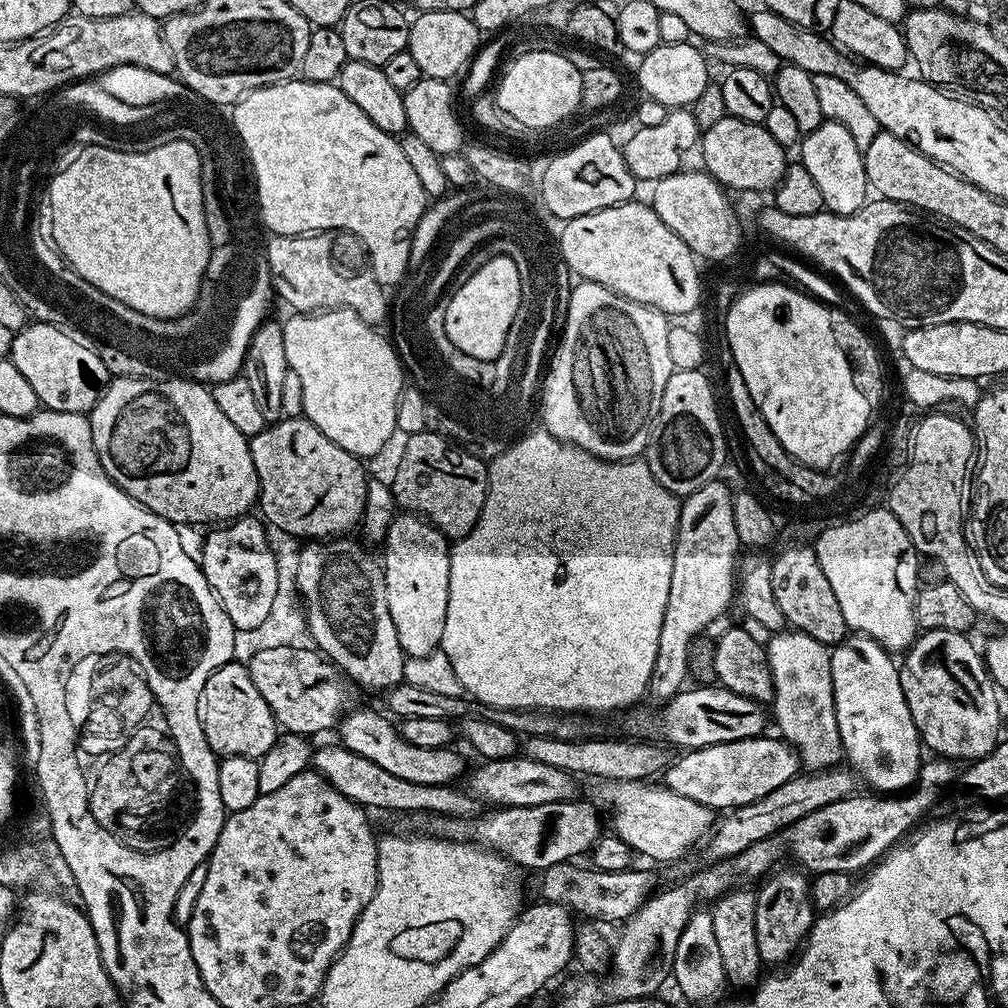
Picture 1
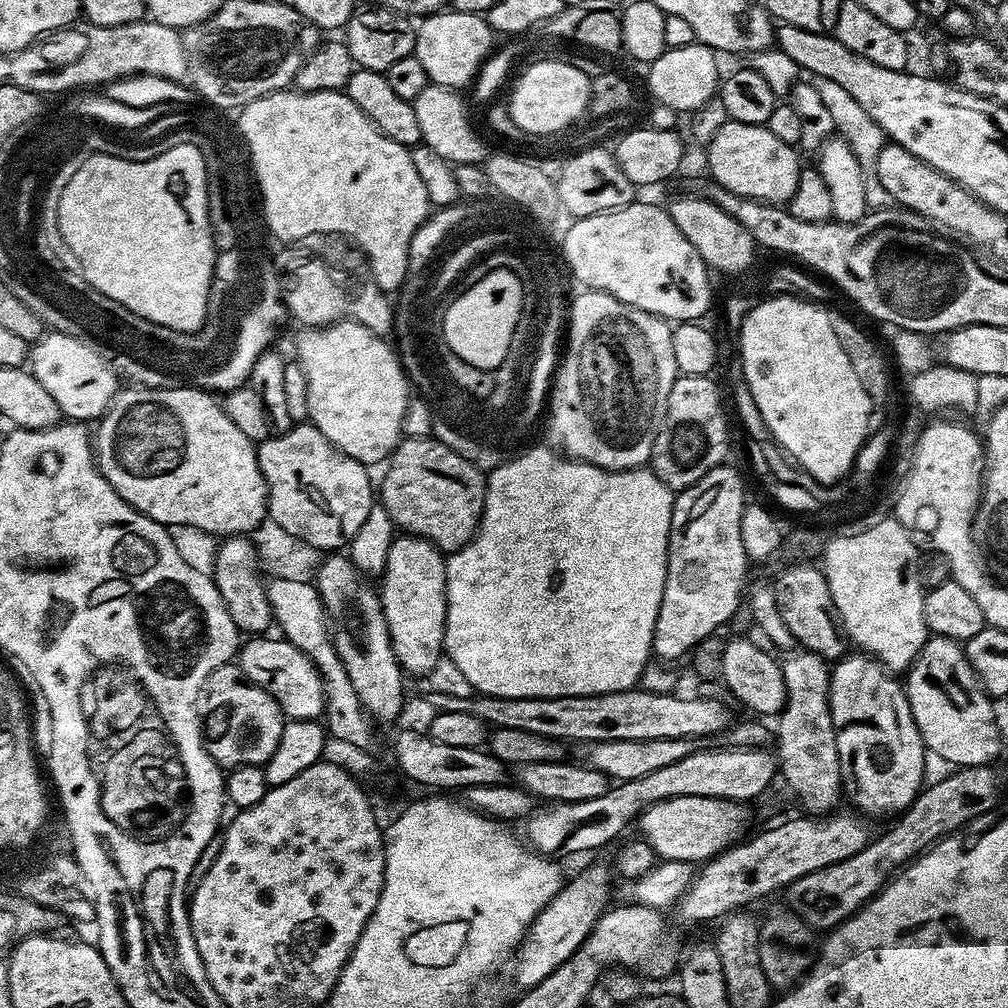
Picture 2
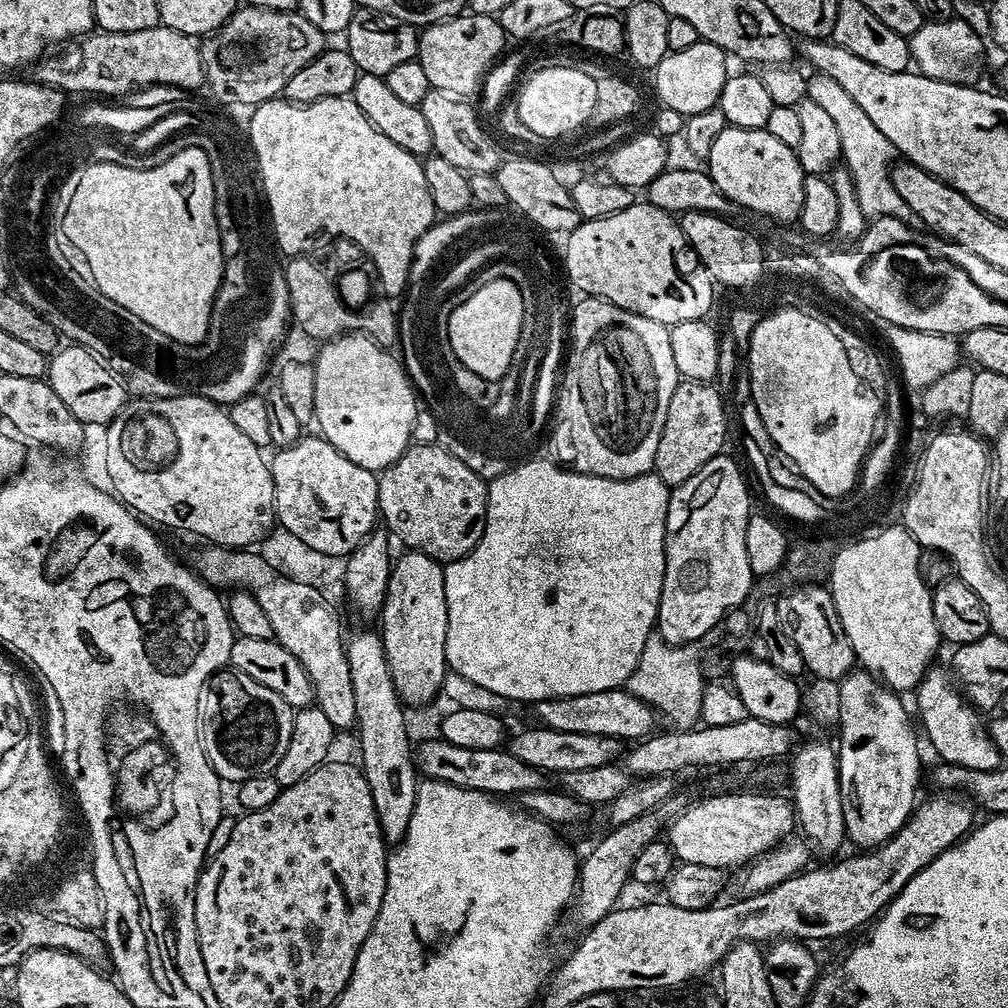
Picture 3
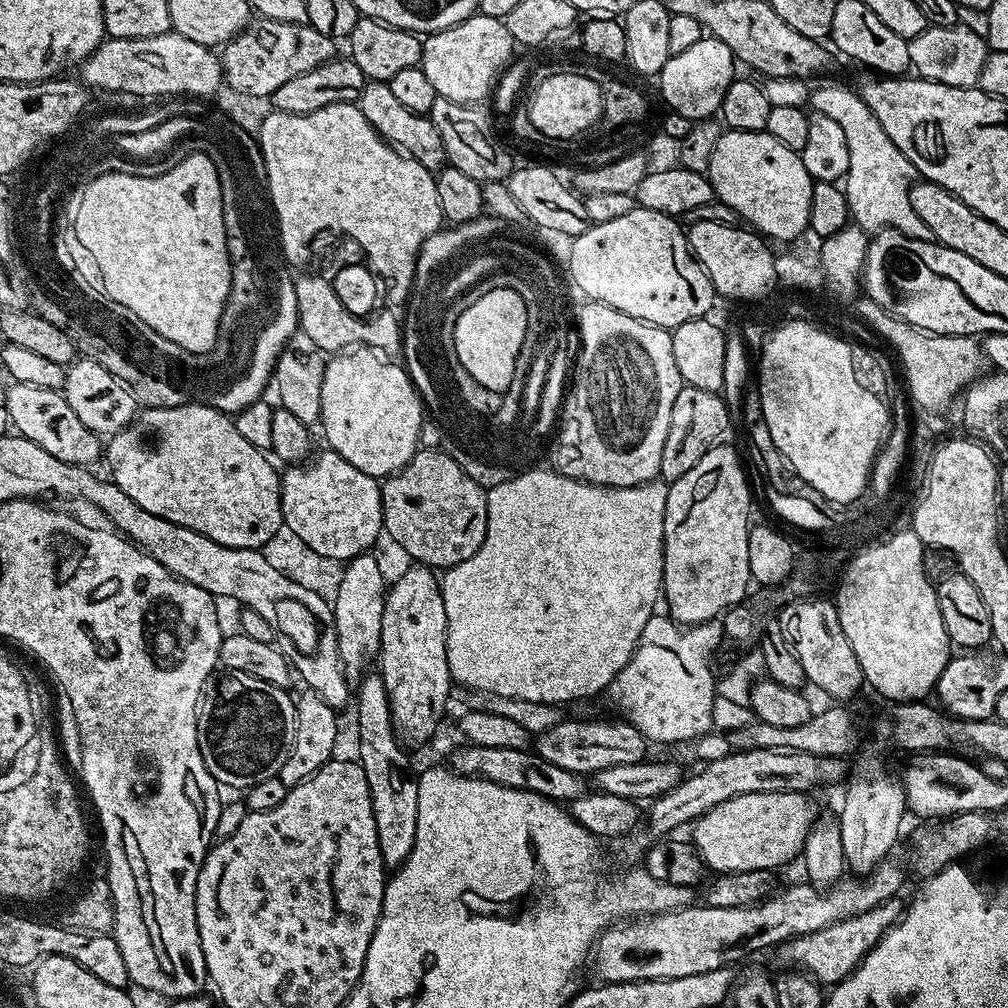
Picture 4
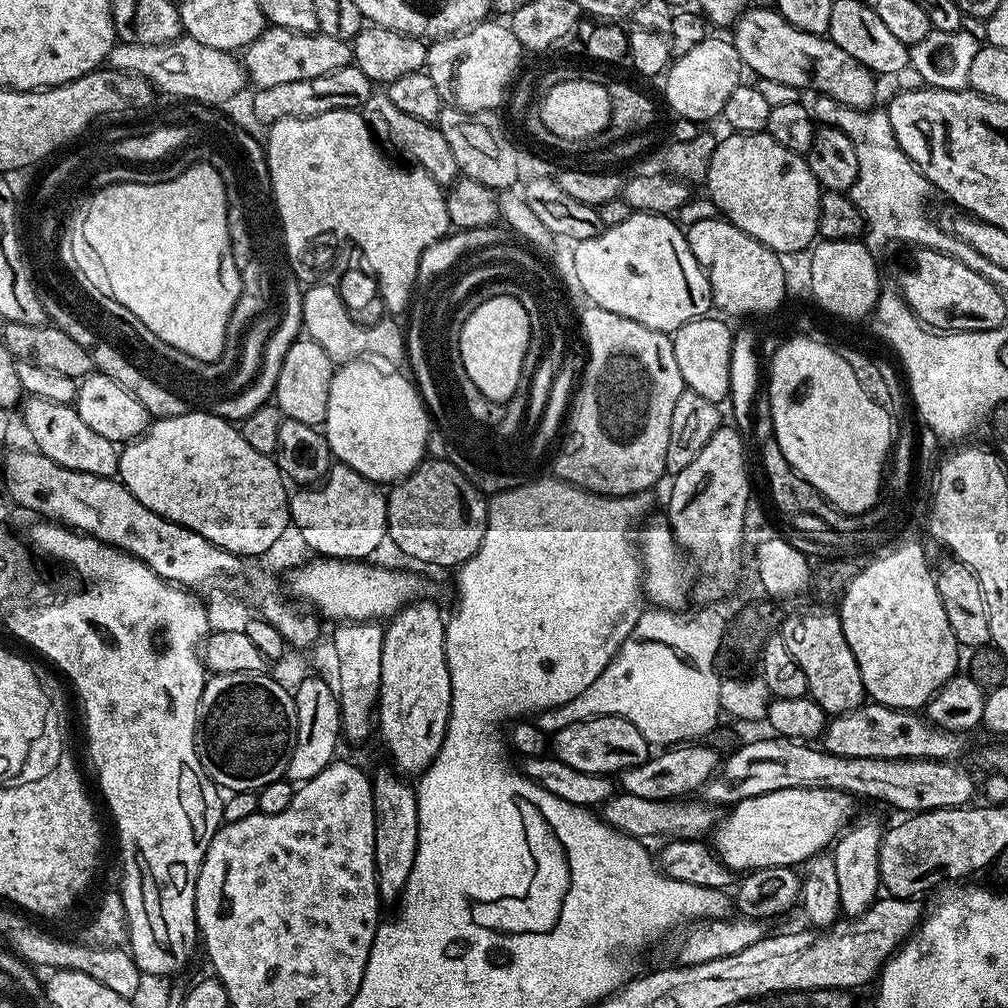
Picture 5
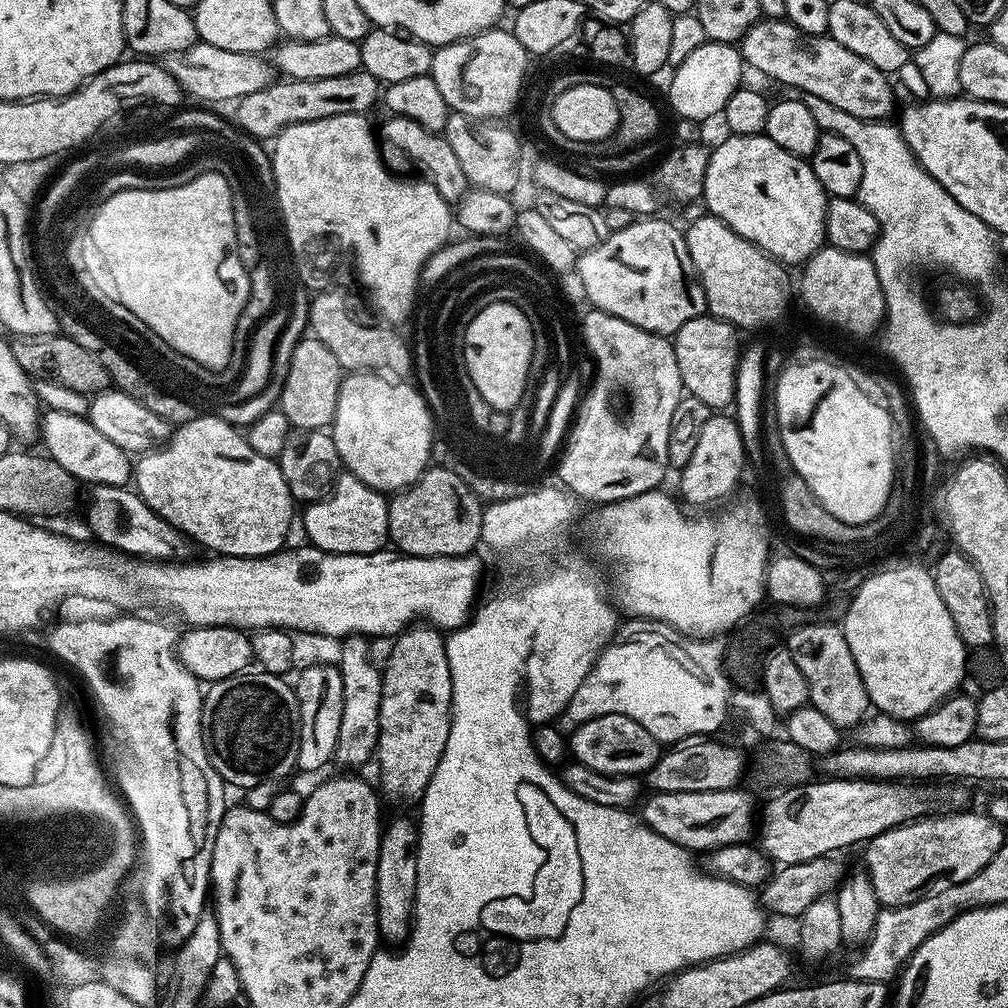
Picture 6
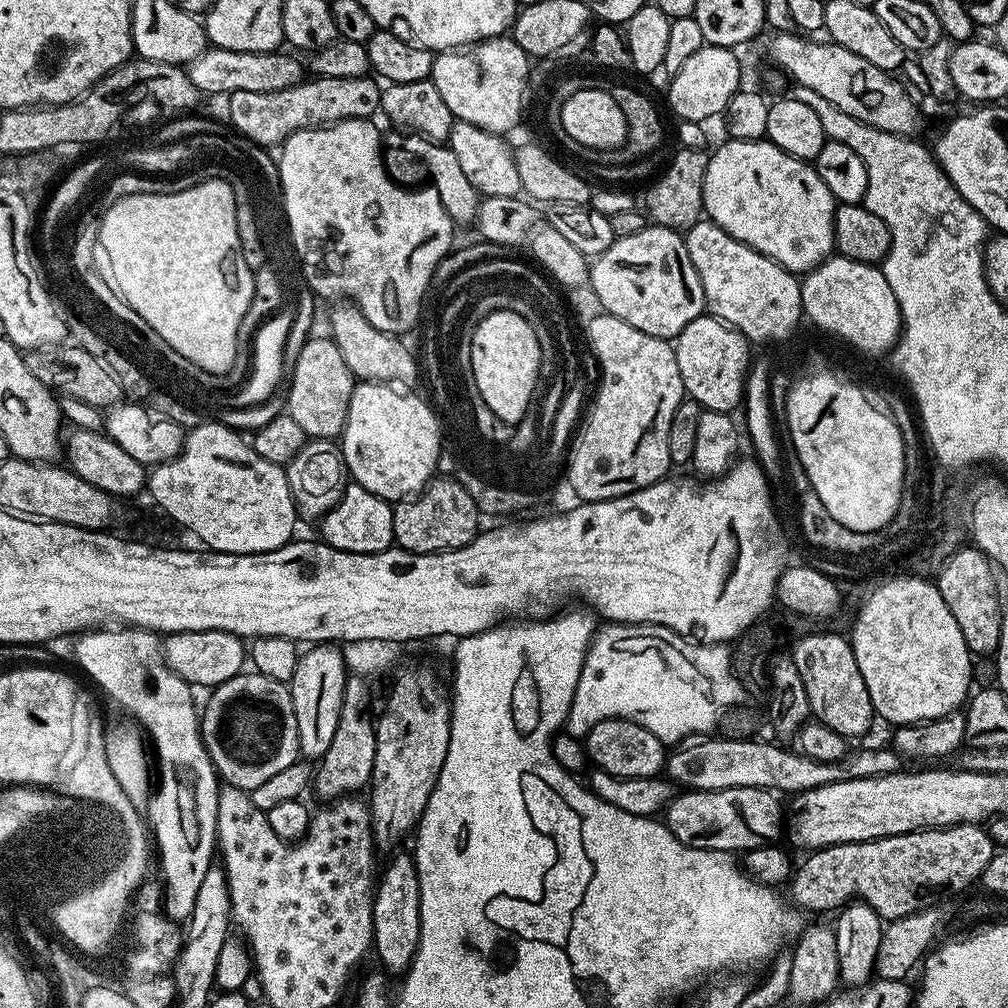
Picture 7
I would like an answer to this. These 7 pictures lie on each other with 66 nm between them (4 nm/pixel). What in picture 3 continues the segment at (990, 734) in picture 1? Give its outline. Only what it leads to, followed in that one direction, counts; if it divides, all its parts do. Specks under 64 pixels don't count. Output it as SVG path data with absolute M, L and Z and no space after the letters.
M929 667L914 692L916 708L920 711L919 727L922 732L924 727L929 742L936 744L936 752L943 763L993 772L1001 767L1002 757L996 743L988 737L985 721L980 721L981 713L964 699L953 673L947 667L936 667Z

